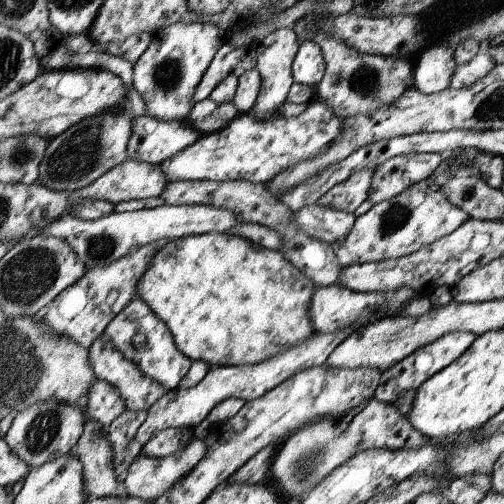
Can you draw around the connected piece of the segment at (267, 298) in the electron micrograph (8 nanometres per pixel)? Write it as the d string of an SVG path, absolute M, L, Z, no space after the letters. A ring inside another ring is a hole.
M212 232L165 241L164 248L158 250L142 280L138 280L137 296L163 320L178 350L191 361L234 366L260 364L312 338L317 332L310 322L314 289L312 280L286 260L281 250L252 244L242 236Z

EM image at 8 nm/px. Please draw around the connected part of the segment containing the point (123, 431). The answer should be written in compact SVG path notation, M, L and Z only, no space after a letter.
M125 408L124 412L106 428L113 450L114 474L121 485L126 480L128 468L140 456L141 449L135 445L136 432L146 422L146 417L147 411L138 412Z

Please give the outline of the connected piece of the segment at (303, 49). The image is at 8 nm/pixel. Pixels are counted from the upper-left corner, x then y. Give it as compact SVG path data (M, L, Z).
M302 42L292 63L294 83L316 88L324 76L325 62L320 46L314 42Z

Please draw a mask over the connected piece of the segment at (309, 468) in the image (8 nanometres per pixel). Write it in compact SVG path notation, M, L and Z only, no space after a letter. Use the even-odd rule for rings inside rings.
M372 399L360 410L352 422L344 430L338 430L338 422L334 418L320 418L310 422L296 432L292 432L280 442L274 462L270 466L270 474L278 482L285 496L293 500L303 501L315 486L320 484L330 472L334 472L341 464L365 450L416 450L426 446L431 440L420 434L406 416L398 412L396 406Z

